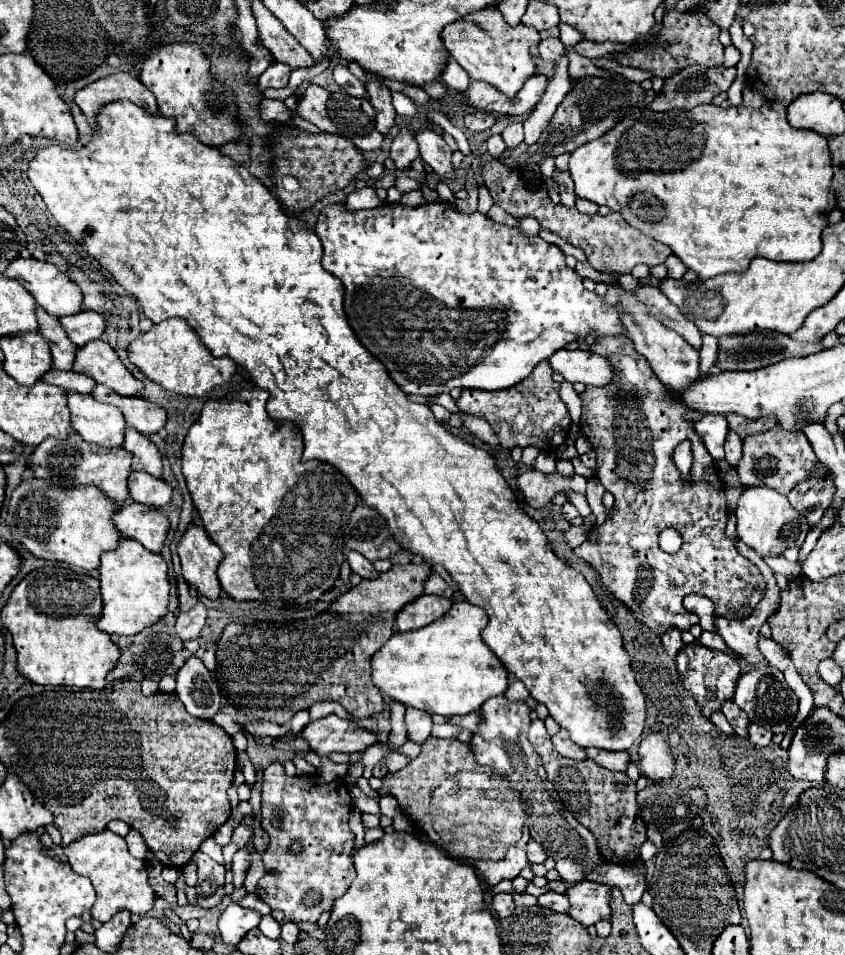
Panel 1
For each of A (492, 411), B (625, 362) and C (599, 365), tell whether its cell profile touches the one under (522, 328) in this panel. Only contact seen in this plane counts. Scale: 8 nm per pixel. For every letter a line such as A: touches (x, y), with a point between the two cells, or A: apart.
A: touches (509, 386)
B: touches (609, 335)
C: touches (555, 352)

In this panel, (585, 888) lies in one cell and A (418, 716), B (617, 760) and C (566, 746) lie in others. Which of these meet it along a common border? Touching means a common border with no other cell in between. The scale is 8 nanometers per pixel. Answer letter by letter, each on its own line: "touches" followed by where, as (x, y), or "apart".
A: apart
B: apart
C: apart

